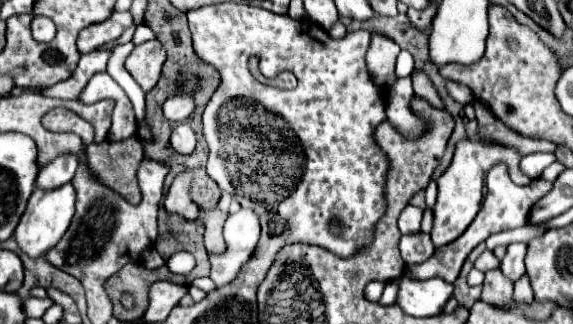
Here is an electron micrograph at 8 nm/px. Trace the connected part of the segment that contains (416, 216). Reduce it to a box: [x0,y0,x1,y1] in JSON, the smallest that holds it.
[399,206,423,234]

